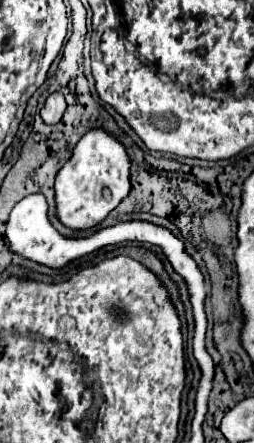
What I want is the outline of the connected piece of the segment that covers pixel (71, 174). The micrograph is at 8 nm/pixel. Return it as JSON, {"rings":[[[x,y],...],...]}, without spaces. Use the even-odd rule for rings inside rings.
{"rings":[[[102,129],[88,131],[78,145],[70,161],[58,171],[54,185],[56,217],[62,225],[70,229],[90,229],[100,225],[108,213],[130,193],[130,159],[124,145]],[[104,189],[110,189],[110,199],[106,201]]]}

